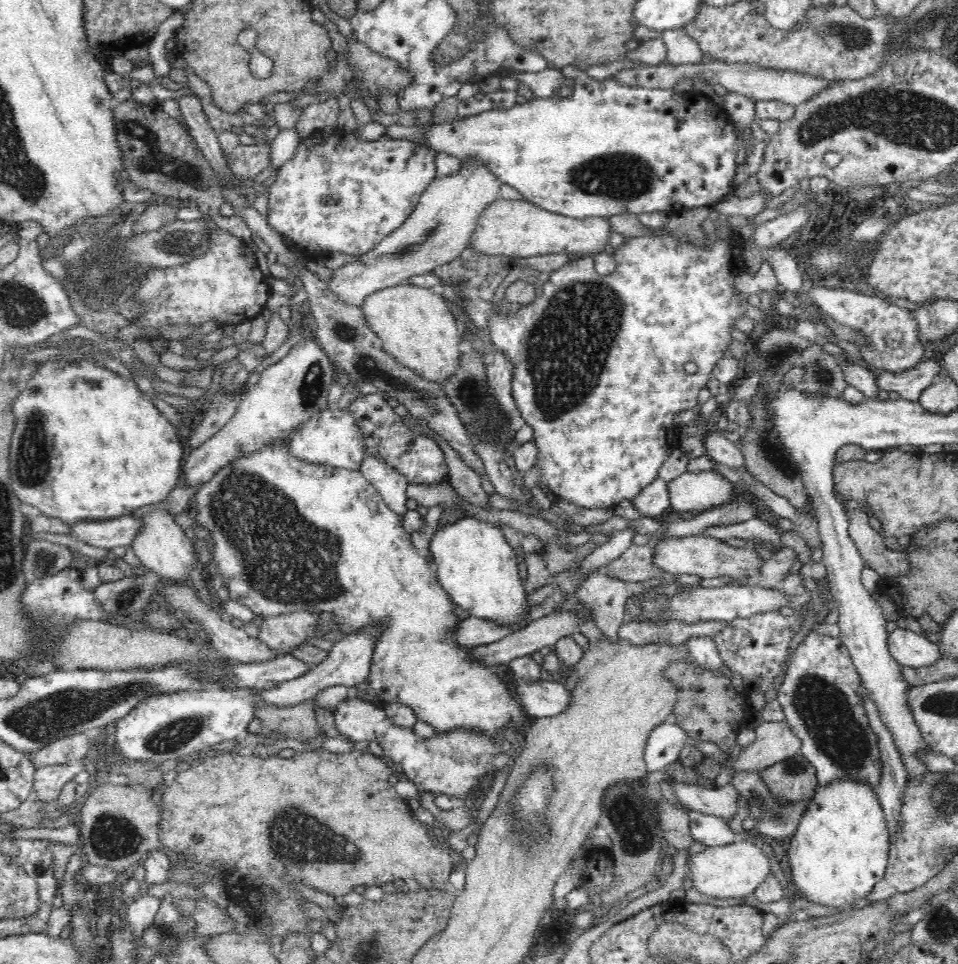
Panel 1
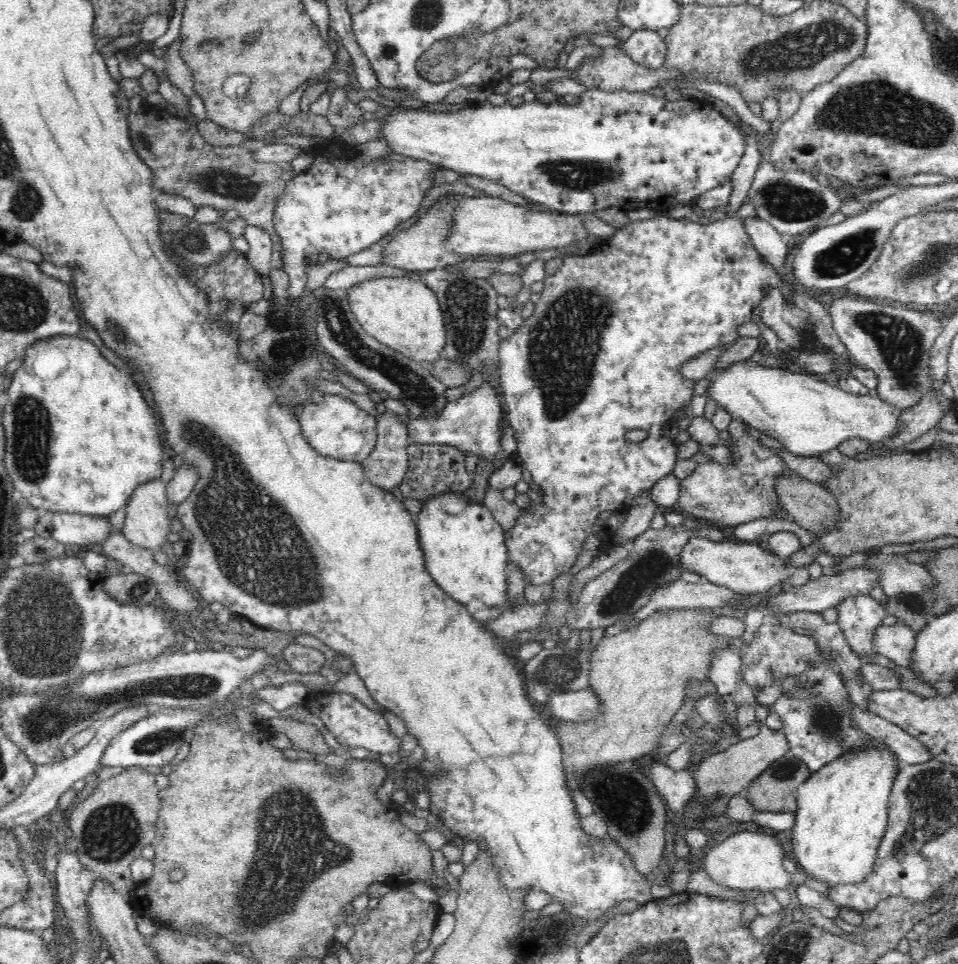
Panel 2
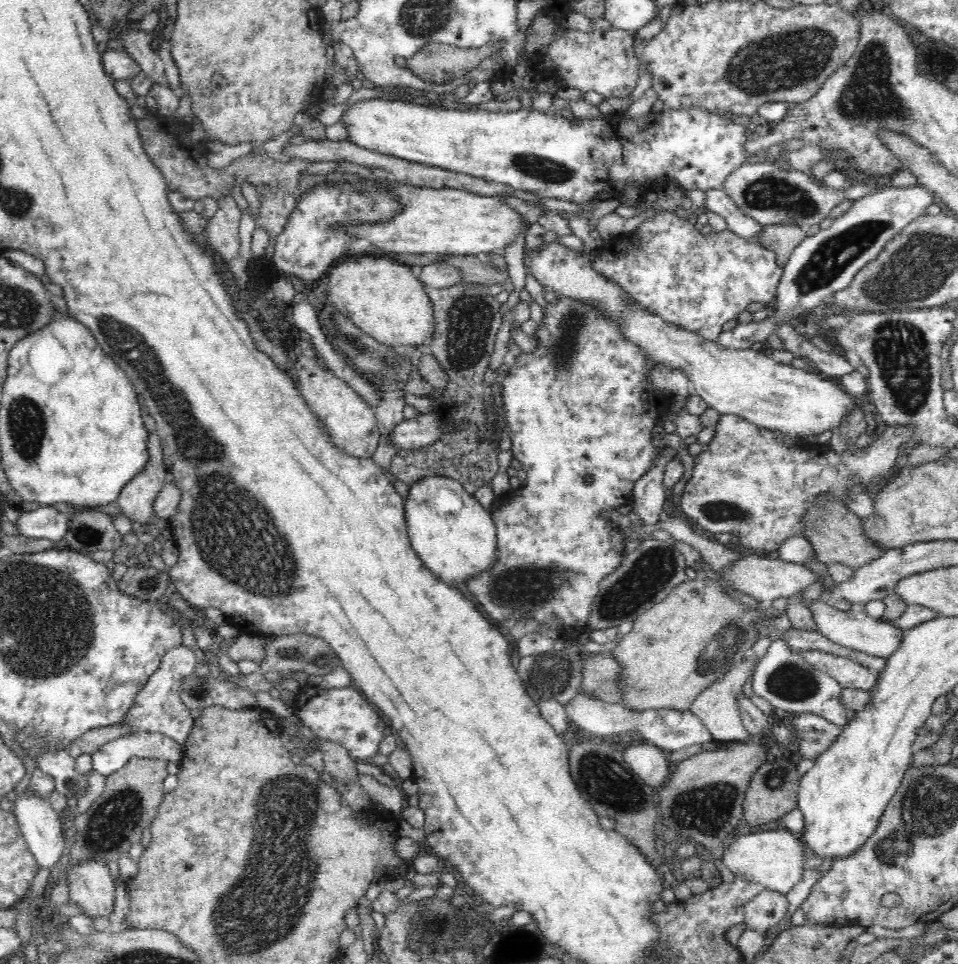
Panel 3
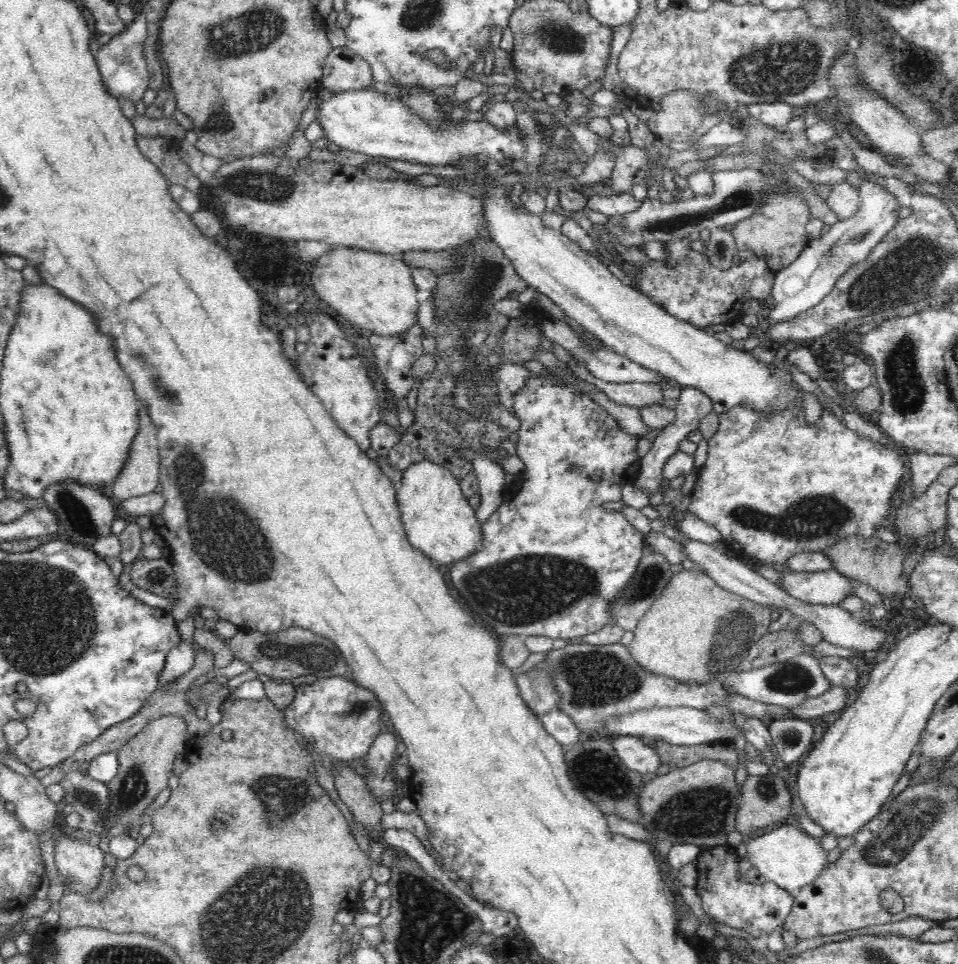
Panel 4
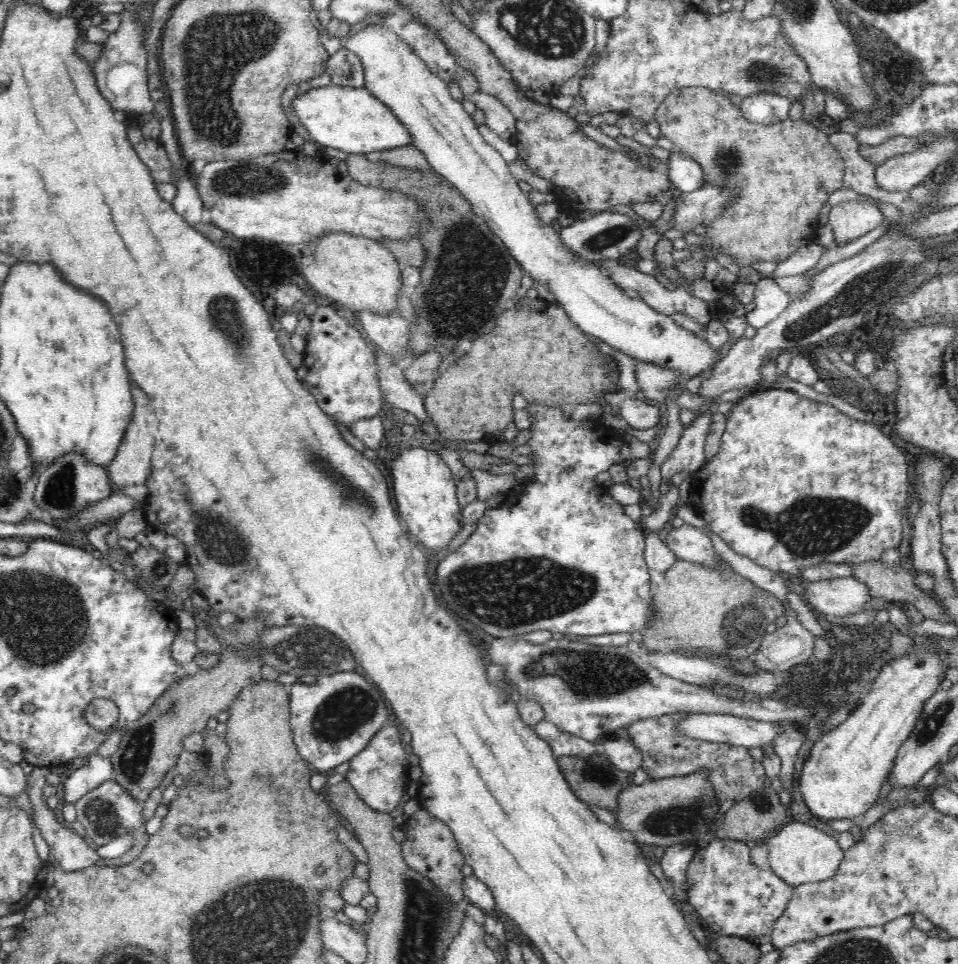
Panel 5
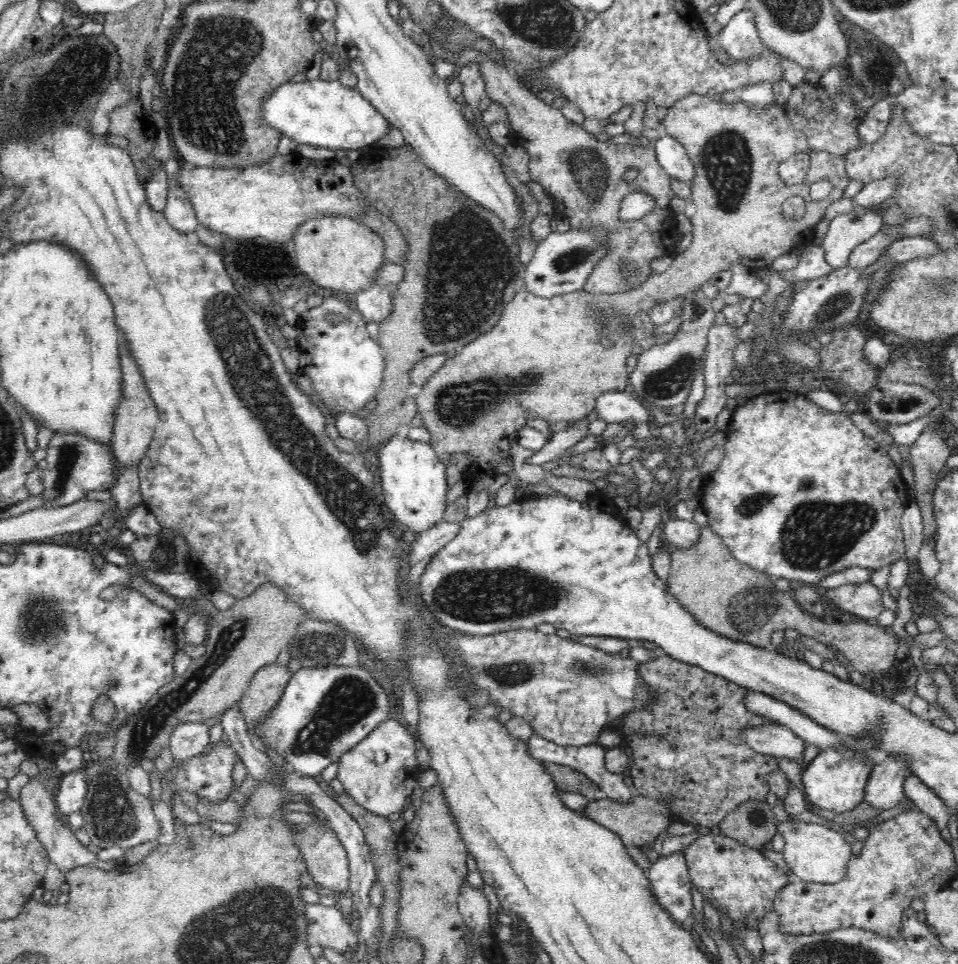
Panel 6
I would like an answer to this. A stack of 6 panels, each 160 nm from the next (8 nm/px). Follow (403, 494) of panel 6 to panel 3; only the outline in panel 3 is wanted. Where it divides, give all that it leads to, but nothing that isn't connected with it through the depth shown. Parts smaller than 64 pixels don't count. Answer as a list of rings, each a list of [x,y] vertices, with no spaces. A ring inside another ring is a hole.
[[[432,474],[409,485],[404,501],[404,516],[408,537],[416,554],[422,559],[428,570],[431,570],[445,585],[462,584],[466,578],[480,574],[486,568],[492,568],[496,560],[497,531],[490,515],[474,495],[471,495],[458,481]]]

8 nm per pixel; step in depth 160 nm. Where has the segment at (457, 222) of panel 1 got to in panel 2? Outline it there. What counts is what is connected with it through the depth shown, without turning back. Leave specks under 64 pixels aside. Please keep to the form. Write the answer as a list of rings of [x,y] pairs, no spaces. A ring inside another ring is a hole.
[[[452,204],[434,205],[430,207],[417,221],[415,225],[402,231],[395,239],[382,248],[387,264],[394,268],[413,272],[427,272],[429,270],[454,264],[463,260],[463,256],[444,247],[444,240],[450,232],[450,218],[452,218]]]

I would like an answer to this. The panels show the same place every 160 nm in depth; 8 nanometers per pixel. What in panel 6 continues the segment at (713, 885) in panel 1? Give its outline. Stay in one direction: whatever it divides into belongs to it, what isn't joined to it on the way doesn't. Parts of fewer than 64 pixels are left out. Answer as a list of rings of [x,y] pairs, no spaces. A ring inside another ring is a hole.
[[[800,821],[779,823],[777,828],[785,838],[783,848],[784,858],[788,867],[801,881],[818,884],[838,884],[846,878],[848,863],[854,858],[852,844],[848,843],[842,830],[818,823],[803,823]]]

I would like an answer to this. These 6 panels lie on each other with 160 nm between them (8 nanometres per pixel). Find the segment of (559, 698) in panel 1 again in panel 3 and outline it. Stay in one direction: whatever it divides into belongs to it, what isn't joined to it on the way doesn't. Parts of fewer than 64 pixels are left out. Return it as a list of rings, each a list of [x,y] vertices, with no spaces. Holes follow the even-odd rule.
[[[578,693],[566,706],[570,722],[576,723],[580,730],[596,736],[616,736],[627,732],[640,733],[642,739],[670,753],[694,746],[714,742],[712,733],[690,709],[650,708],[632,710],[623,703],[608,704],[586,693]]]

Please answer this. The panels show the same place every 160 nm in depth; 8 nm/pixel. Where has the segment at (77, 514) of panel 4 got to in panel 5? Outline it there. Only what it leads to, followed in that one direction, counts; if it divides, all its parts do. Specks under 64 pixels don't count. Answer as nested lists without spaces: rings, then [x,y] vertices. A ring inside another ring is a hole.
[[[74,450],[54,460],[41,472],[35,488],[34,503],[38,509],[48,511],[54,520],[66,518],[80,512],[88,504],[94,504],[112,495],[110,483],[106,468],[92,463],[84,455],[78,453],[78,450]]]

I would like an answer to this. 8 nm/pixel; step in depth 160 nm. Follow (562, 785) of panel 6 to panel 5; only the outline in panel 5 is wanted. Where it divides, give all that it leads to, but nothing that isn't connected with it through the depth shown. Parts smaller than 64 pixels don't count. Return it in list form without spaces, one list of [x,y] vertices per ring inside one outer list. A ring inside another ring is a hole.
[[[600,745],[600,754],[597,758],[582,759],[580,757],[563,756],[558,759],[558,766],[562,775],[566,779],[572,793],[574,793],[581,801],[607,810],[614,810],[618,806],[618,794],[622,792],[622,788],[626,786],[626,782],[630,783],[630,778],[633,774],[622,772],[616,769],[602,752],[602,745]]]

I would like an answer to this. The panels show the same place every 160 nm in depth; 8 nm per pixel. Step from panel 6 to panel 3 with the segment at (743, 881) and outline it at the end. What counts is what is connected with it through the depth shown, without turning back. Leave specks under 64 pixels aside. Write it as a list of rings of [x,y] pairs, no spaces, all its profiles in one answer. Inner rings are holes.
[[[764,889],[743,907],[744,923],[748,931],[766,933],[787,916],[789,902],[786,895]]]

